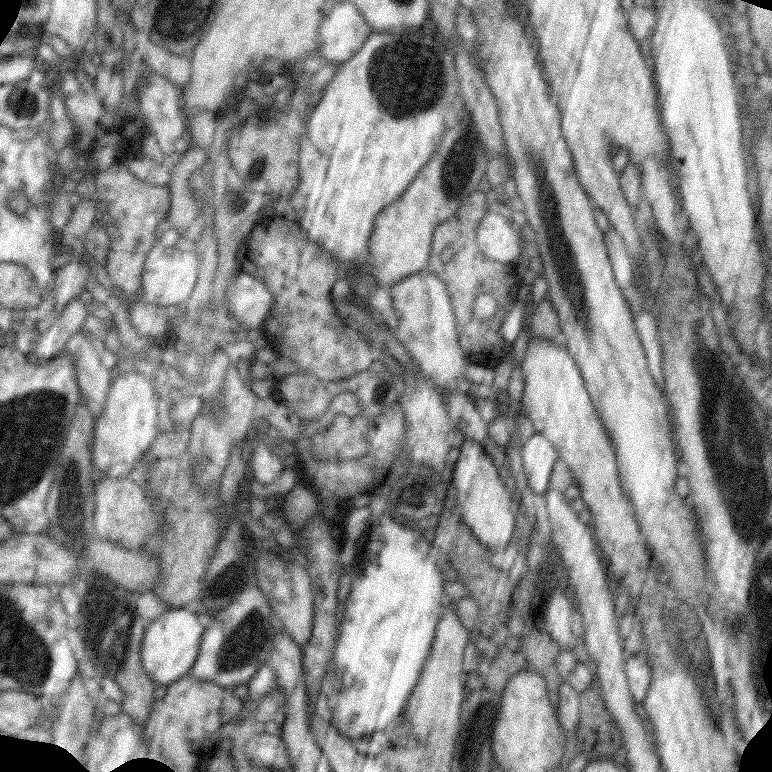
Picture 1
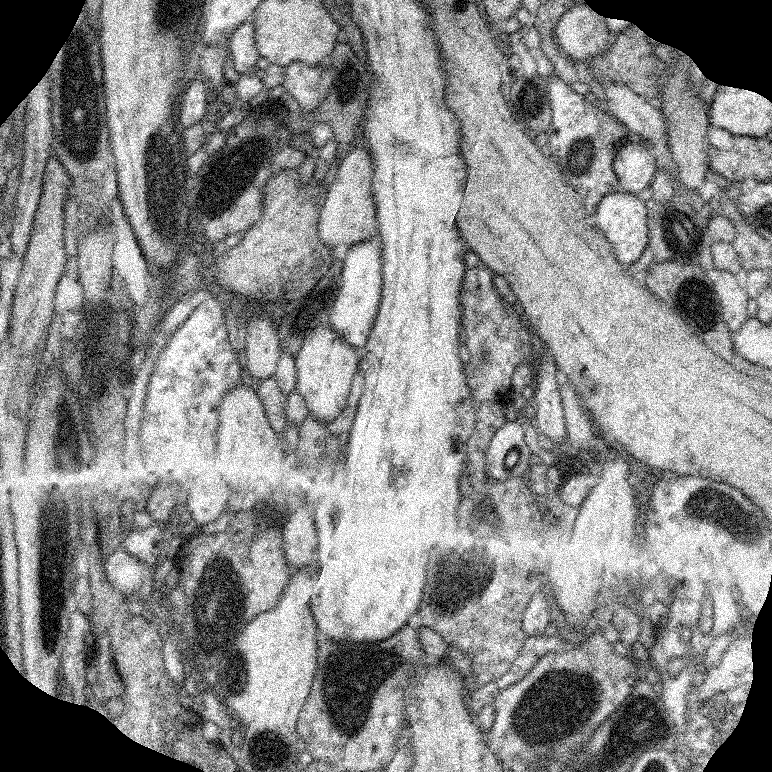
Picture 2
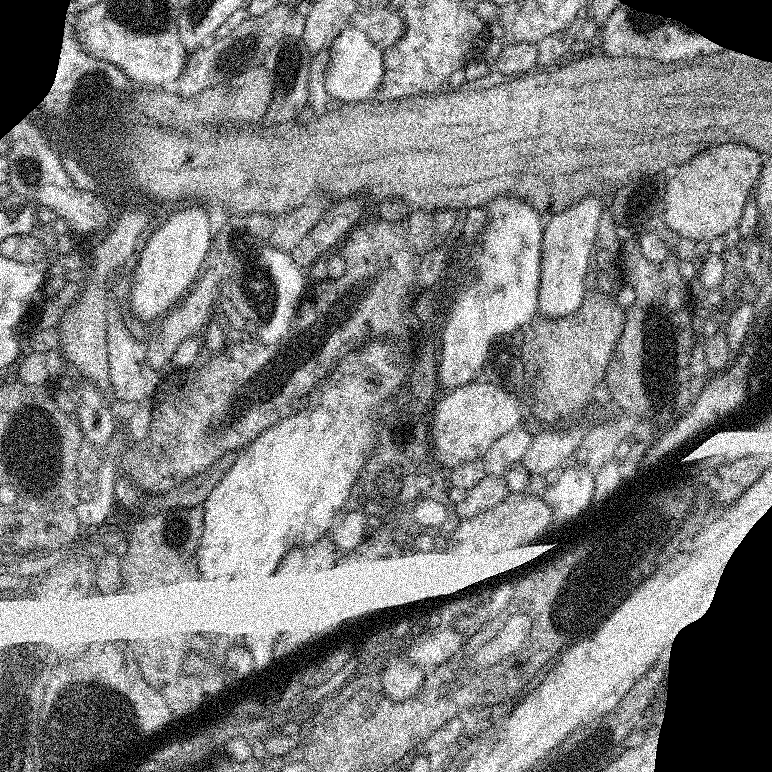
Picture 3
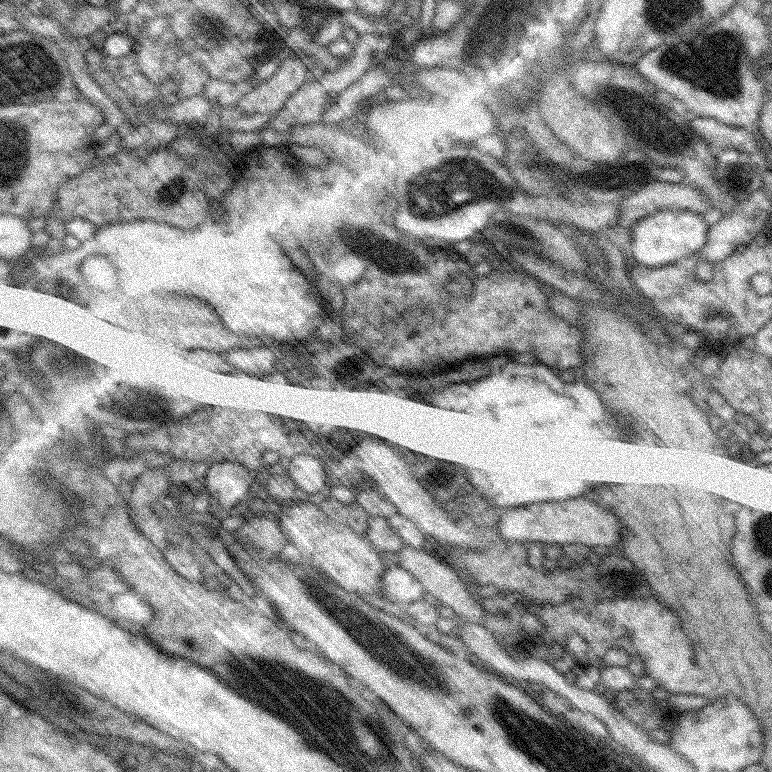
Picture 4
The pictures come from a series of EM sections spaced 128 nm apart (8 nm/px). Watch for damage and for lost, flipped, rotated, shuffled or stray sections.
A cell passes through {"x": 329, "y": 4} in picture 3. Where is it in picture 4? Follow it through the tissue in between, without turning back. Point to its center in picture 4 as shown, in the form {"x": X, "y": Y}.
{"x": 659, "y": 197}

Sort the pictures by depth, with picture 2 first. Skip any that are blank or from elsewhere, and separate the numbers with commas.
2, 3, 4, 1

